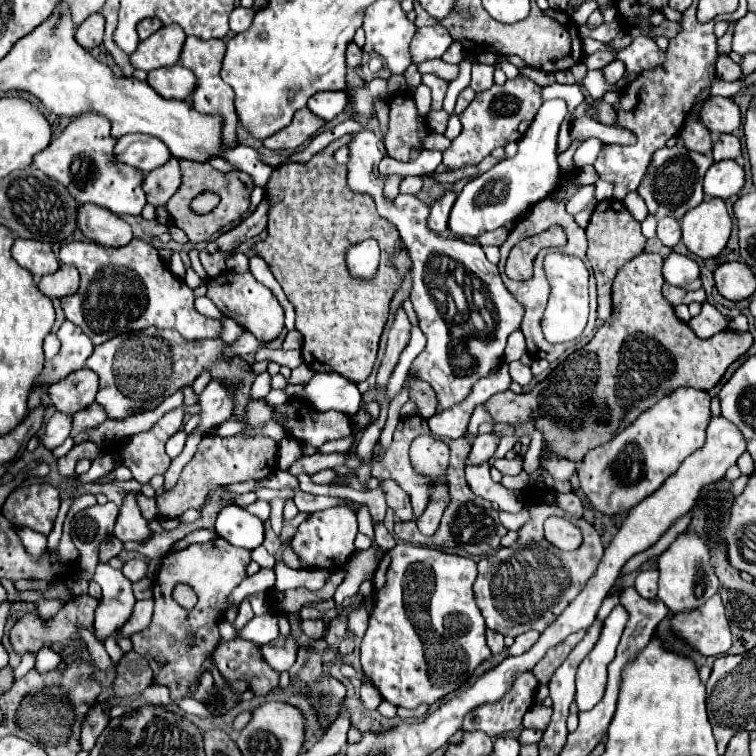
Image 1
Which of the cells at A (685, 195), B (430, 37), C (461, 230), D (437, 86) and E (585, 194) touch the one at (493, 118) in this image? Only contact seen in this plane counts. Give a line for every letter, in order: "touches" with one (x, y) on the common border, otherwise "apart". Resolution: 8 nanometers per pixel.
A: apart
B: apart
C: touches (530, 123)
D: apart
E: apart

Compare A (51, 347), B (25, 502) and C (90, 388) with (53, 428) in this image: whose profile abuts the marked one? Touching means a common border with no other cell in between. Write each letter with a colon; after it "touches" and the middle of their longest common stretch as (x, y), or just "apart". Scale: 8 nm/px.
A: apart
B: apart
C: touches (65, 412)

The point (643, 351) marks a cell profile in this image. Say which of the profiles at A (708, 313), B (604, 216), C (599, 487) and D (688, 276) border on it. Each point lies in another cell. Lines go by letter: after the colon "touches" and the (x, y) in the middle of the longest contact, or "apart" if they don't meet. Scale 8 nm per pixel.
A: touches (701, 336)
B: touches (613, 282)
C: touches (640, 414)
D: touches (662, 273)

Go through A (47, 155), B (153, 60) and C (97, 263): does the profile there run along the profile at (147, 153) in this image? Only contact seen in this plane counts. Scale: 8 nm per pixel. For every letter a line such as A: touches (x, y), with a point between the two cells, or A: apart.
A: touches (124, 163)
B: apart
C: apart

